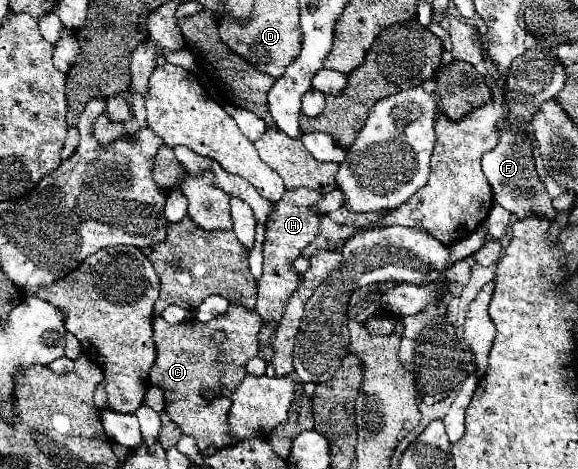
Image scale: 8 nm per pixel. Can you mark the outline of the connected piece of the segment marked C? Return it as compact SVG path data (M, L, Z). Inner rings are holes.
M229 303L227 313L211 319L207 323L196 319L185 320L169 325L161 315L153 319L153 339L155 339L155 363L149 373L149 381L159 385L165 393L165 411L177 423L177 427L195 437L199 449L215 445L217 449L231 445L233 439L227 439L227 411L231 399L219 393L221 387L235 391L235 387L245 377L245 365L251 357L257 355L257 333L263 325L263 319L257 311L251 311L239 303ZM215 331L225 331L225 341L215 343L211 337ZM217 355L225 355L225 363L217 365ZM205 387L211 389L211 401L201 393Z

